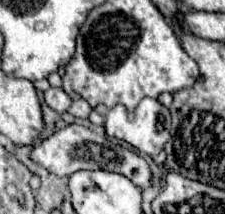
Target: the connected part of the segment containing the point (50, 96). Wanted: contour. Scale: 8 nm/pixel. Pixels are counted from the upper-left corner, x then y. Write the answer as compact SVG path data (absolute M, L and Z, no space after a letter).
M49 87L45 91L45 103L51 109L55 109L55 111L65 113L69 109L69 105L71 105L71 97L63 89L59 89L59 87Z

